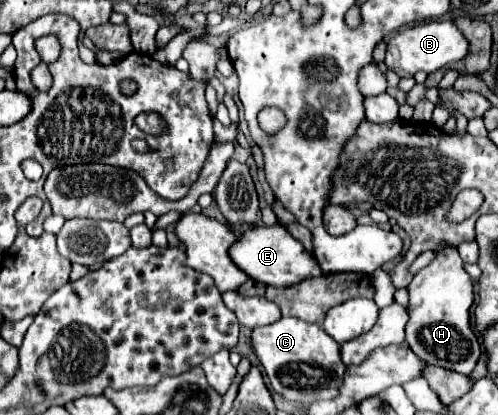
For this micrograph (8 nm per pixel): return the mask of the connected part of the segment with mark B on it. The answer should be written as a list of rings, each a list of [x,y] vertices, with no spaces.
[[[434,20],[434,22],[422,22],[416,26],[408,26],[388,38],[386,44],[386,60],[384,64],[388,70],[396,72],[400,78],[413,77],[416,72],[424,70],[426,74],[460,60],[468,52],[468,42],[462,36],[462,32],[454,26],[452,20]]]

